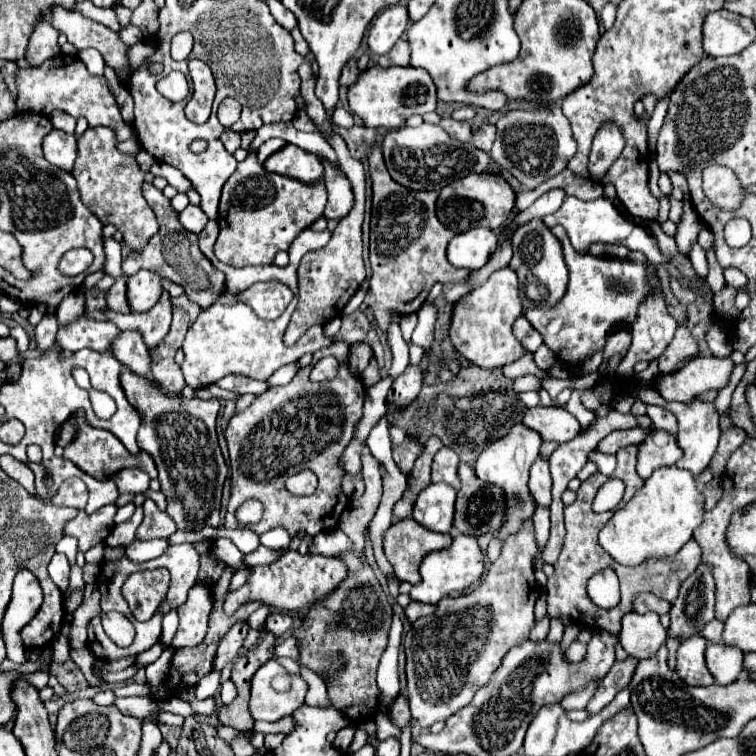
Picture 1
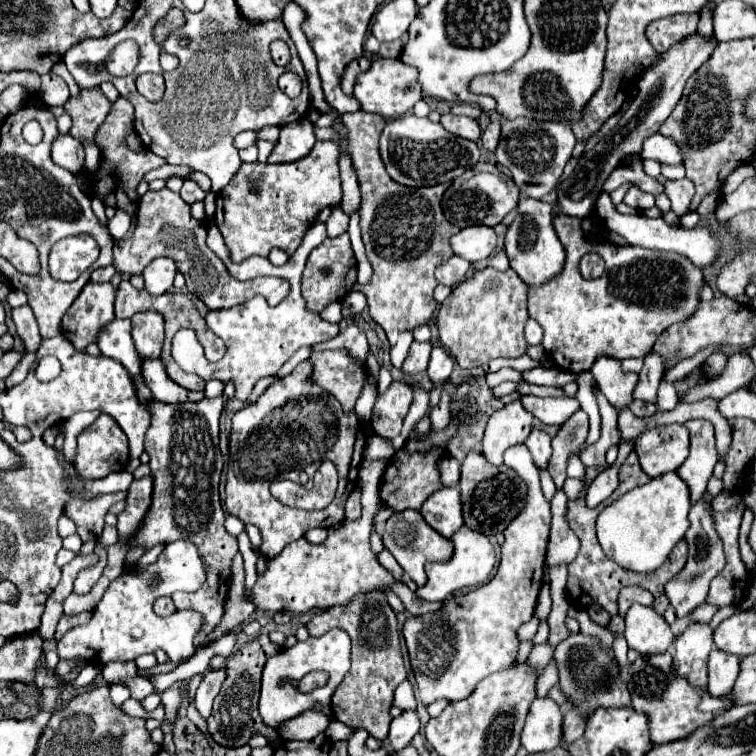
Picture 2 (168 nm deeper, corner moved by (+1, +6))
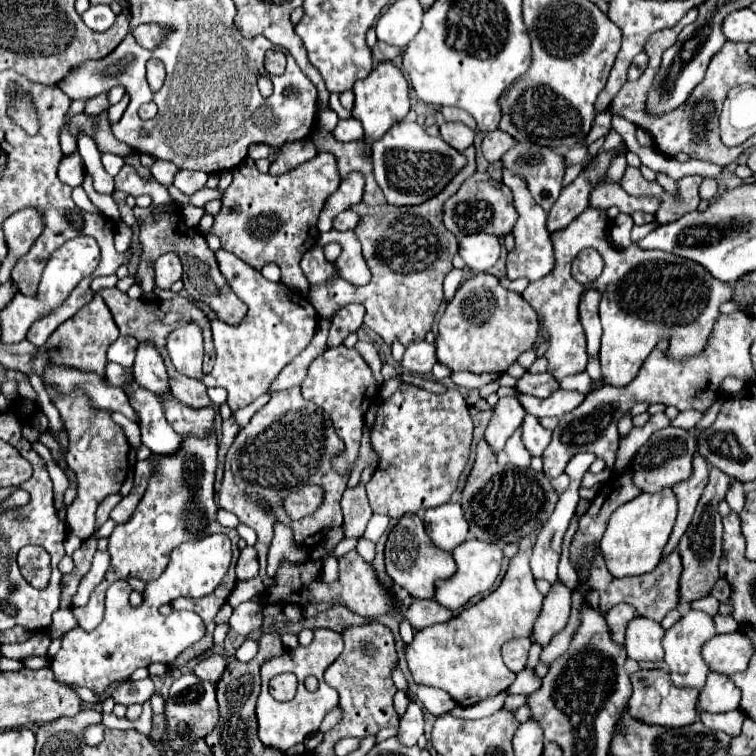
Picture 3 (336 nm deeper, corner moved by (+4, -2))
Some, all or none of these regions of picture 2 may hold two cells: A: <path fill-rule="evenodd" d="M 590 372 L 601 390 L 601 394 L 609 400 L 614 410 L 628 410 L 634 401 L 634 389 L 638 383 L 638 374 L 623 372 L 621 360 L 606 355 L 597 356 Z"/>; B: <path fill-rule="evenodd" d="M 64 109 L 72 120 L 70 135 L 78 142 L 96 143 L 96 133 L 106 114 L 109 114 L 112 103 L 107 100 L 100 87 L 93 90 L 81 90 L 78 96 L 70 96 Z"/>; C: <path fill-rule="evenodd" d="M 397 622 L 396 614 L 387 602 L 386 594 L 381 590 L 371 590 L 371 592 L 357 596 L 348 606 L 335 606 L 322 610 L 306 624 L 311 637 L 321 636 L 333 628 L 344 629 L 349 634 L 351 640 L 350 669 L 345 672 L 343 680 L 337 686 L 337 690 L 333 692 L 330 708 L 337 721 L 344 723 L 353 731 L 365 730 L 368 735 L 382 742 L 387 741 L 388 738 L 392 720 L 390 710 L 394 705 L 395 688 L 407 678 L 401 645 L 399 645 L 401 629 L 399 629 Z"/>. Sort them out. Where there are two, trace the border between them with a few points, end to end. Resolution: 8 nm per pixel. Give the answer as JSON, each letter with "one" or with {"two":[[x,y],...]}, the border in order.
{"A":"one","B":"one","C":"one"}

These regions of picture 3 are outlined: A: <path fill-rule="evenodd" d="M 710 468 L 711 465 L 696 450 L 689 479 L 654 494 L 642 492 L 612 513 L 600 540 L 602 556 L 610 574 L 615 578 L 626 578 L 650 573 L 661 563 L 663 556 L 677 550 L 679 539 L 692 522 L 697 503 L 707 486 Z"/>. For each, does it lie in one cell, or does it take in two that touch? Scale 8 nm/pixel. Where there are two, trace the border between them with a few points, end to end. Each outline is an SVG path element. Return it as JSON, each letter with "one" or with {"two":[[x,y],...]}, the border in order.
{"A":{"two":[[671,488],[677,501],[677,513],[665,544],[663,555]]}}

